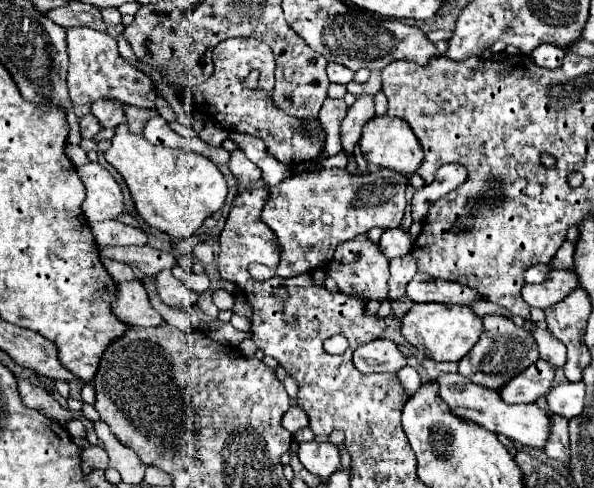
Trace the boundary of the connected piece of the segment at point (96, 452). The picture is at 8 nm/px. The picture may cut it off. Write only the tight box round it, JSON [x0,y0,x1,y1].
[82,446,108,470]

